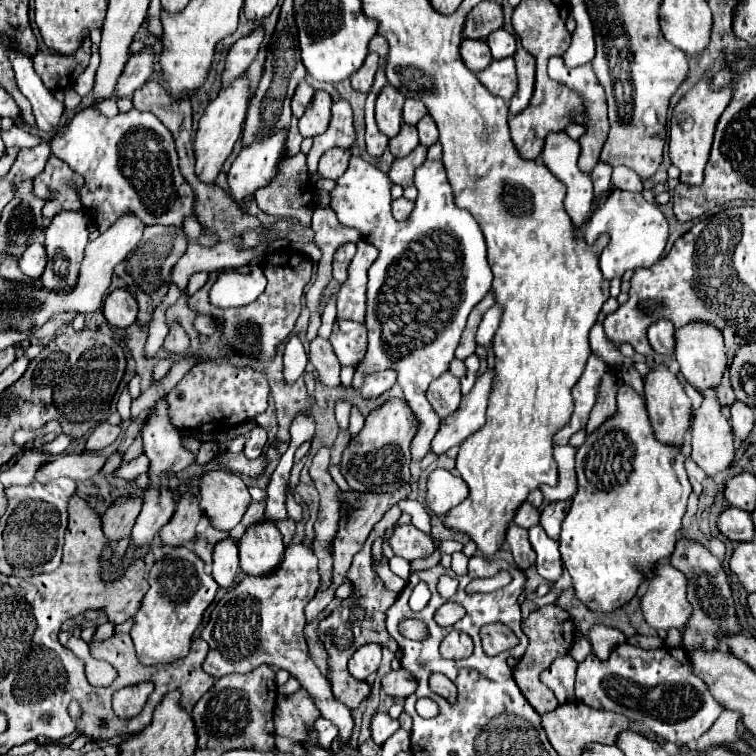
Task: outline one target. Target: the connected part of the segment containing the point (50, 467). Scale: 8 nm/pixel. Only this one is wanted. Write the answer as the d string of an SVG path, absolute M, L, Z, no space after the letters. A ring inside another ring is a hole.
M61 454L57 460L41 466L35 474L37 482L49 482L59 476L69 476L73 480L85 482L95 476L105 464L105 458L99 454Z

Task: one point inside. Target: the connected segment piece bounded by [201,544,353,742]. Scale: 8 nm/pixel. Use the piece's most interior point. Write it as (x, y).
(236, 643)

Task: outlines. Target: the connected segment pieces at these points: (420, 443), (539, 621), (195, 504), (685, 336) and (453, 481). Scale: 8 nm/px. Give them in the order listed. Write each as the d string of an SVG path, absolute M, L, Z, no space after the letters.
M351 158L345 174L337 180L335 190L331 192L331 208L335 210L339 222L343 226L355 228L361 236L379 248L379 256L369 268L369 284L367 284L367 332L369 332L369 346L363 364L353 376L353 388L359 390L365 374L377 370L395 370L397 384L403 388L405 400L411 406L413 414L419 420L419 430L411 442L411 458L415 462L423 460L429 452L429 444L439 428L437 412L431 408L425 392L429 384L439 378L443 372L449 370L453 362L453 352L459 344L461 332L465 328L469 312L483 300L483 296L491 288L491 268L487 264L487 248L485 238L479 230L475 218L459 208L453 200L453 190L447 182L447 174L441 160L425 160L415 174L415 186L419 196L415 200L415 208L411 218L405 222L397 222L391 212L391 182L385 172L375 168L373 164L365 162L363 158Z
M547 604L547 606L541 606L541 608L533 610L533 612L529 614L529 618L523 620L523 632L525 632L525 636L529 638L529 648L527 648L527 652L523 654L523 658L519 658L519 660L509 658L507 662L513 664L513 678L515 678L517 686L521 688L525 700L535 708L537 714L543 716L543 714L555 710L559 704L557 704L553 692L551 692L545 684L541 684L539 674L541 674L541 670L545 670L557 656L569 652L571 642L575 642L575 620L567 614L567 610L561 610L557 604Z
M187 490L179 496L175 514L171 516L171 522L167 522L161 528L159 538L167 546L181 546L183 542L191 542L197 536L195 528L199 520L201 520L199 498Z
M691 322L689 326L677 328L675 330L675 358L681 366L681 374L685 376L685 380L693 384L695 388L699 388L699 392L715 388L727 366L721 332L715 326L709 326L709 322Z
M433 470L427 480L427 506L433 514L447 514L467 498L465 482L447 470Z

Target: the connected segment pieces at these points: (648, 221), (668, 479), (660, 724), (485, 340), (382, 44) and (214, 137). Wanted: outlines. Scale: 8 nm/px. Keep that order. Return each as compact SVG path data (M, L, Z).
M615 190L595 212L597 214L593 214L586 225L585 240L591 245L603 232L611 236L599 256L599 268L607 280L621 278L627 270L635 270L639 266L651 266L661 258L669 236L669 226L655 202L647 202L641 194Z
M623 384L617 392L617 414L607 418L595 432L587 434L585 442L577 448L575 460L577 494L571 498L571 508L561 524L561 560L573 578L577 598L591 610L611 612L631 600L639 584L645 580L645 574L639 574L637 566L643 572L649 572L655 562L673 552L681 530L681 518L687 510L687 498L691 494L685 456L681 450L663 446L653 438L643 398L629 384Z
M625 642L613 650L607 662L589 654L578 664L574 693L576 701L625 714L643 730L677 746L695 744L723 712L705 682L693 674L687 652L681 648L643 650Z
M491 306L491 308L485 312L485 316L483 316L481 324L479 324L479 330L477 330L477 346L485 348L485 350L491 346L493 334L495 334L495 330L497 330L497 326L499 326L499 316L501 316L499 306Z
M379 34L373 36L371 42L369 42L369 50L371 52L377 52L381 56L381 62L385 64L385 56L387 56L387 40L385 38L381 38Z
M241 74L229 86L221 88L217 98L209 102L205 114L199 120L199 126L197 126L197 132L195 132L195 142L193 142L195 144L195 158L197 158L195 170L197 170L197 176L203 182L215 182L217 174L221 172L223 162L233 152L233 146L239 140L243 122L247 118L249 102L251 102L251 90L249 90L247 74Z

